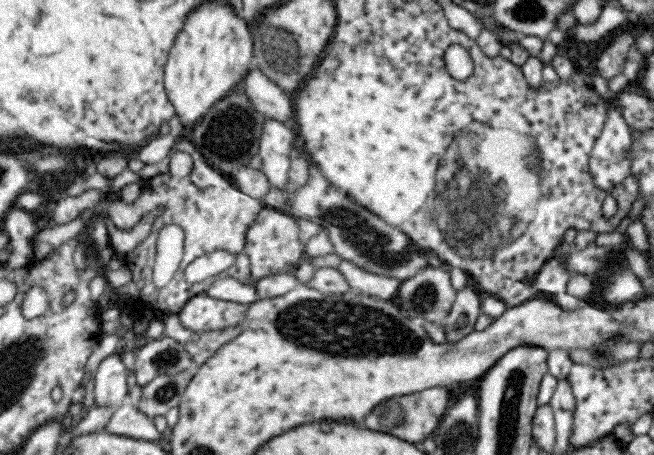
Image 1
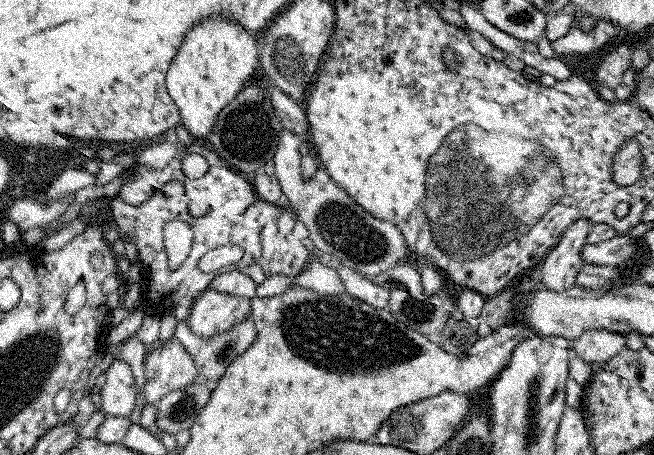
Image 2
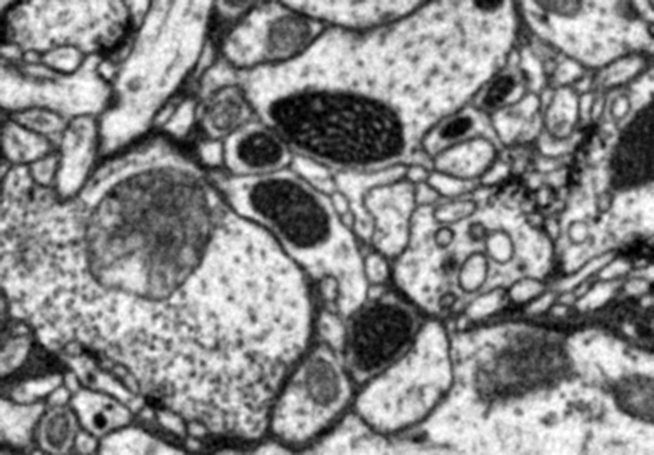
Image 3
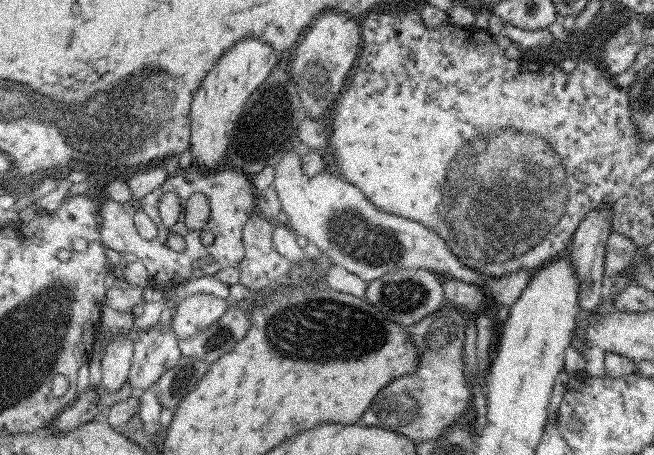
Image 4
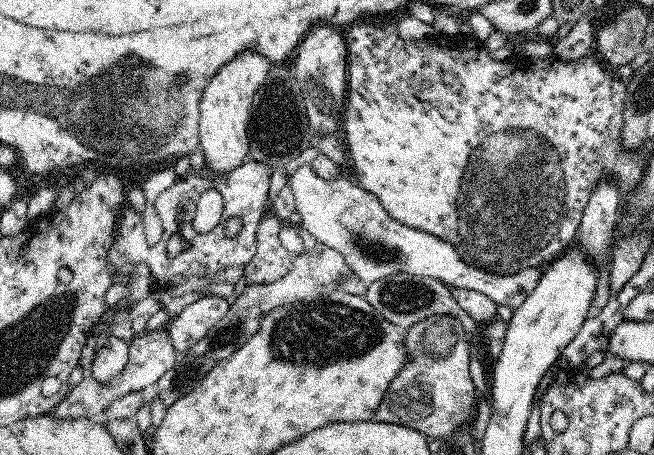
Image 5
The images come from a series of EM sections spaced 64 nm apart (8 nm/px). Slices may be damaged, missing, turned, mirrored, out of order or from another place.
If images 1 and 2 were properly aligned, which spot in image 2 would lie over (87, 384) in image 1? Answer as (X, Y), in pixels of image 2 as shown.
(89, 396)

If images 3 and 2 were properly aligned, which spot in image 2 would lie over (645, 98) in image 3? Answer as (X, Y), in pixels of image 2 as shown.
(38, 411)

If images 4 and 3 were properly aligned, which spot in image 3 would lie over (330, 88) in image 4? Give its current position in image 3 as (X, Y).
(304, 363)

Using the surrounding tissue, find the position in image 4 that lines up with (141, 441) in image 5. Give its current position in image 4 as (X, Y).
(151, 439)

